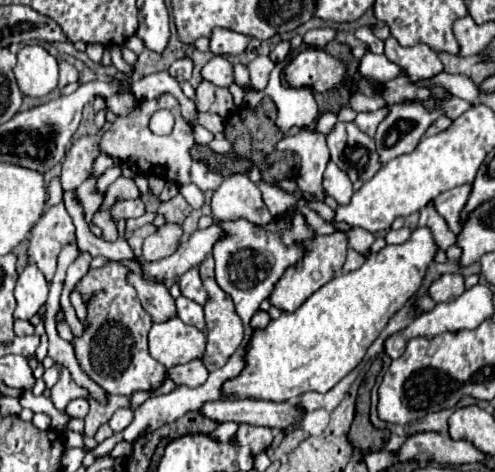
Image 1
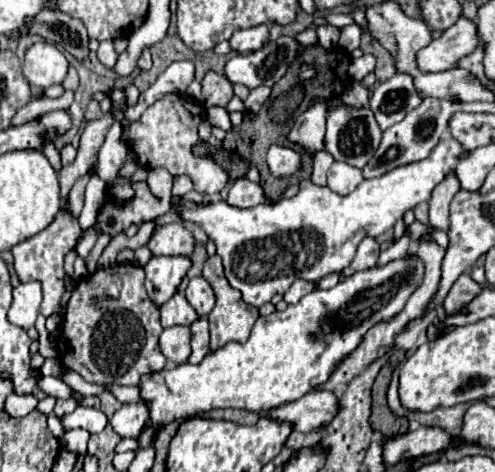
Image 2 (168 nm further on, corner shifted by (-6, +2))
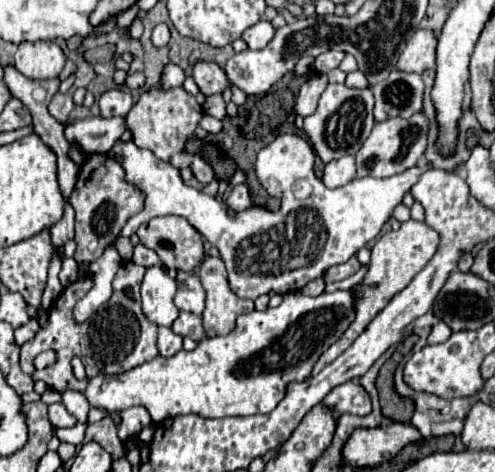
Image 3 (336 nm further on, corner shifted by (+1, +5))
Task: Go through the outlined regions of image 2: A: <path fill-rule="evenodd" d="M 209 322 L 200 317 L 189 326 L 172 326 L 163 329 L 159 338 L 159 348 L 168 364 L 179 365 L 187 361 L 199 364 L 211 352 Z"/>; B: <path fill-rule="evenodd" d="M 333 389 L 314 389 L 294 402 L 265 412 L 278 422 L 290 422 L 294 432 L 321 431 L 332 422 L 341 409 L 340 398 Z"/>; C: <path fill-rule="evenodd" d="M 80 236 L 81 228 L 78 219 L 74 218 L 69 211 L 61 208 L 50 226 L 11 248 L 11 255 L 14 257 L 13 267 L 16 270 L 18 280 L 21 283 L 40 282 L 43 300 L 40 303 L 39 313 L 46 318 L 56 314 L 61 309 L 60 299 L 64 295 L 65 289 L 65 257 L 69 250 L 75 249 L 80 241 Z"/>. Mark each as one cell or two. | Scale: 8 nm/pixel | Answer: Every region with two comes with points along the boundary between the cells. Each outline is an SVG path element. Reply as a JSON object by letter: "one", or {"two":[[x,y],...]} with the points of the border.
{"A":{"two":[[191,327],[190,344],[188,360]]},"B":"one","C":"one"}

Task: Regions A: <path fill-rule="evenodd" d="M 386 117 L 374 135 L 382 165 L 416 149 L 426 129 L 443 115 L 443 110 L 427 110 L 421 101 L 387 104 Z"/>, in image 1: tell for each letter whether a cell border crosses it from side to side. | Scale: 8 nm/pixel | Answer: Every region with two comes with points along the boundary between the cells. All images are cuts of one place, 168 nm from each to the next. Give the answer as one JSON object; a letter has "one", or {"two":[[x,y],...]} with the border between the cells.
{"A":"one"}

